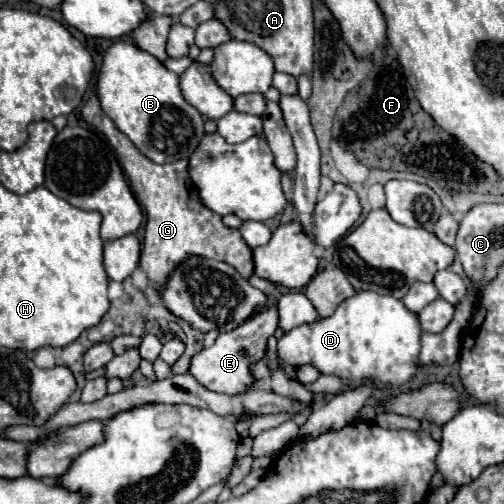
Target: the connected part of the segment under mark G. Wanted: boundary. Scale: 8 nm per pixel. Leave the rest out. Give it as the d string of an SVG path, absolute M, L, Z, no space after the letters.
M90 96L82 106L82 118L98 128L108 142L112 144L117 160L130 182L130 188L136 200L146 208L146 230L144 230L144 246L140 256L140 268L148 274L148 280L154 288L162 288L166 276L188 256L206 256L220 262L226 262L238 270L242 278L250 278L254 272L252 250L244 242L238 230L226 228L222 224L222 216L208 210L188 176L188 160L156 164L130 142L130 138L116 128L116 124L102 112L98 96Z

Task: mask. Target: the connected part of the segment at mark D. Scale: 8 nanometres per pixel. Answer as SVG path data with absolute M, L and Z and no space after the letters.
M358 292L352 298L346 298L332 316L320 318L312 324L300 324L286 332L276 346L276 358L278 366L304 366L312 364L318 368L320 374L332 374L348 382L364 382L372 380L376 384L386 384L386 386L402 386L408 380L412 380L420 368L418 354L420 354L420 336L422 336L422 326L418 320L418 314L412 314L402 300L392 298L392 296L382 296L382 294L372 294L372 292Z

